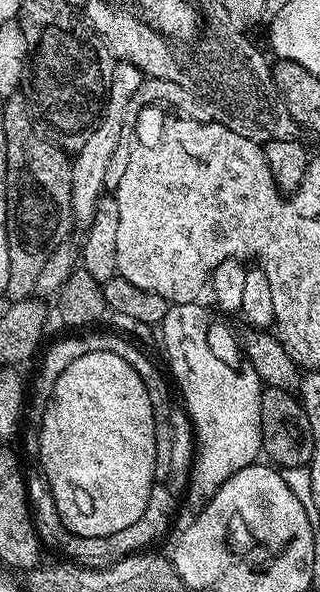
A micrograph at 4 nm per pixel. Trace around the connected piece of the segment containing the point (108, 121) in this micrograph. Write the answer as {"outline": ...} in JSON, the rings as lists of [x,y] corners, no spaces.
{"outline":[[[119,63],[112,71],[110,96],[107,98],[106,109],[100,121],[100,127],[93,135],[87,138],[85,147],[74,150],[71,170],[73,171],[73,191],[71,192],[71,215],[80,226],[86,227],[91,224],[95,214],[95,204],[100,197],[104,196],[106,183],[105,171],[109,168],[109,162],[113,156],[114,149],[121,139],[121,127],[123,116],[127,110],[129,99],[133,99],[133,91],[141,87],[145,74],[137,66]]]}

